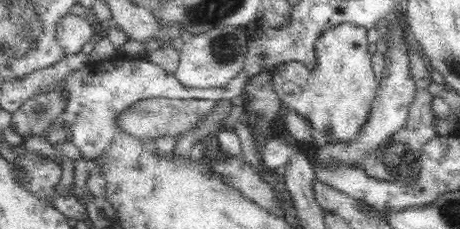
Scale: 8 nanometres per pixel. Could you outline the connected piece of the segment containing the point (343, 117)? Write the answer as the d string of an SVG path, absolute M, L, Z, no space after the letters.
M338 22L326 28L315 43L315 63L306 65L290 61L278 65L270 75L271 83L282 106L294 108L306 116L312 126L324 134L326 141L349 140L353 138L365 122L371 101L374 99L379 81L373 70L373 55L368 52L369 29L366 26L354 25L352 22Z

